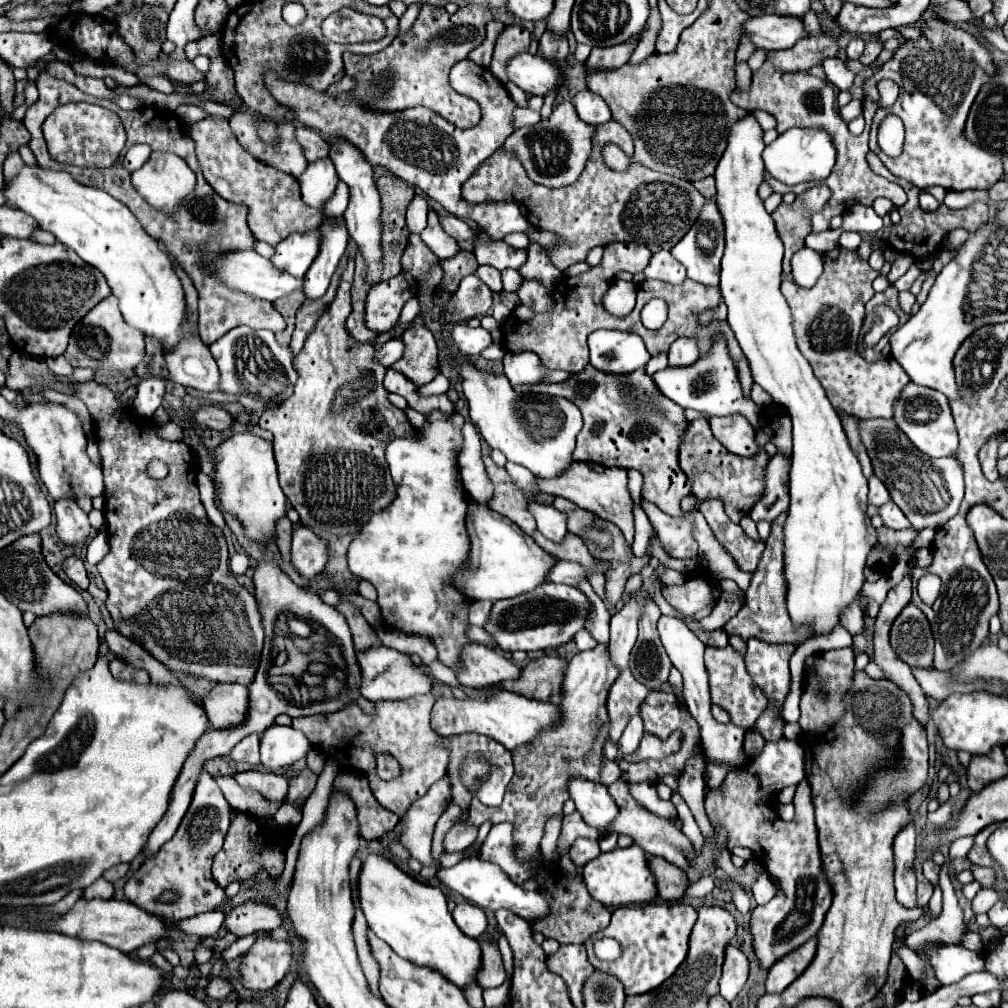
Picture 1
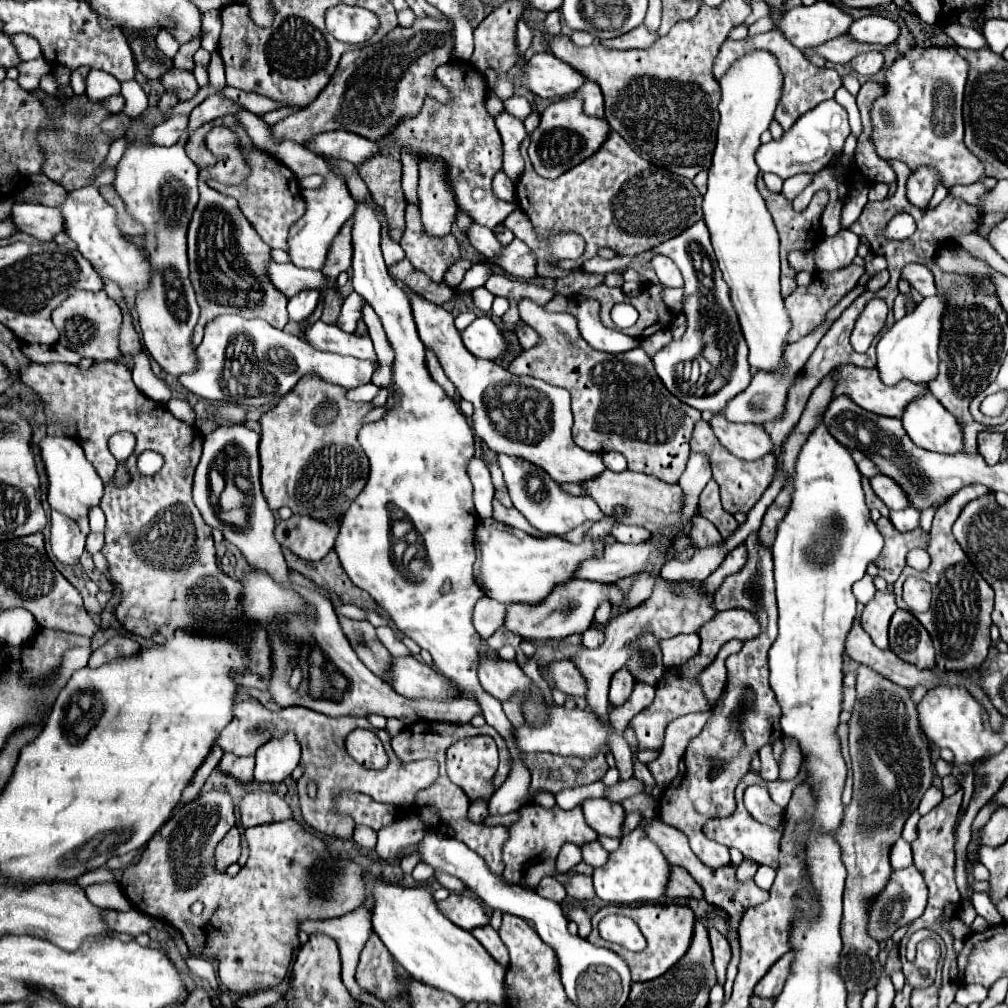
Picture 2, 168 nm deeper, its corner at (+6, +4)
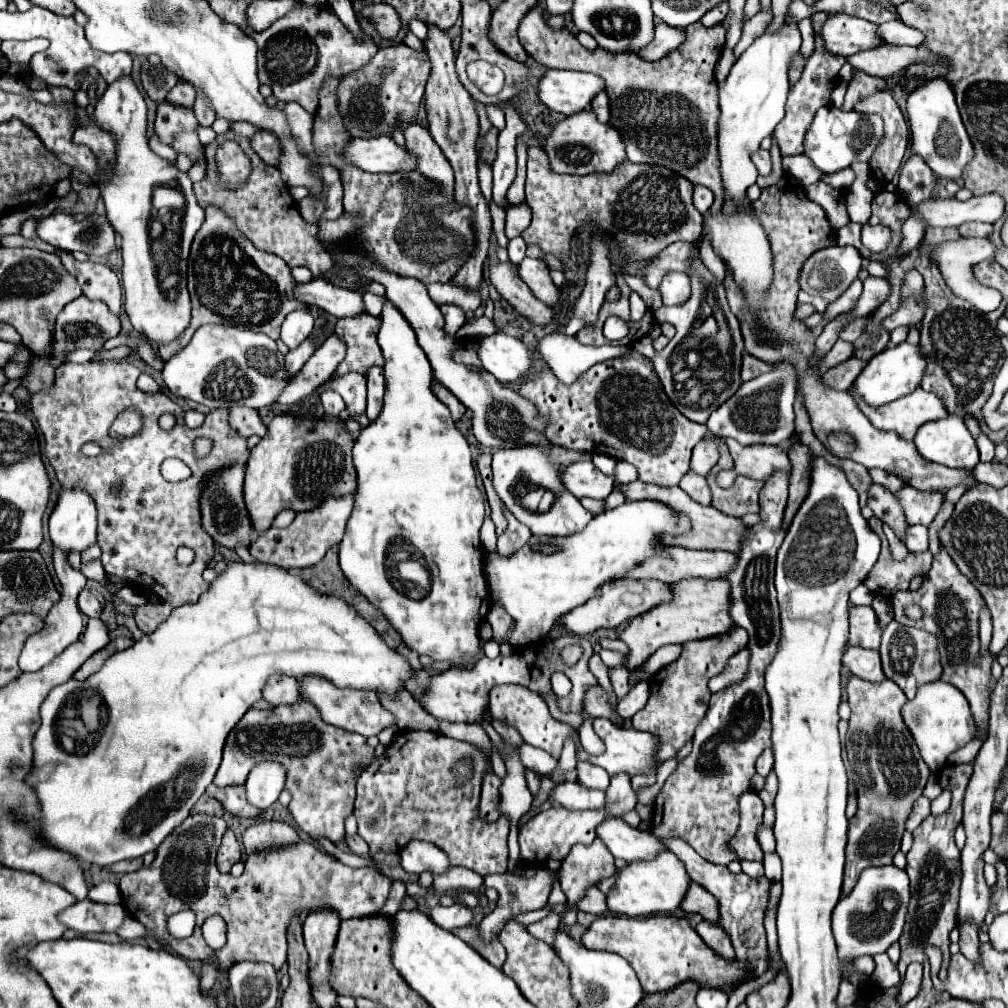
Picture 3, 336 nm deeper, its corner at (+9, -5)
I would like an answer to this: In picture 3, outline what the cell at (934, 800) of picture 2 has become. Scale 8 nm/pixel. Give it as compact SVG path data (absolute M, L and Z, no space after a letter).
M926 797L916 799L916 803L906 819L906 831L914 831L928 815L930 815L930 799L926 799Z

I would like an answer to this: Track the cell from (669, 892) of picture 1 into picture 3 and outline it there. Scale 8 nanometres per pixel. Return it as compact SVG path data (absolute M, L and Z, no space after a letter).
M692 883L692 887L688 889L688 893L680 905L680 909L686 909L686 913L698 913L710 923L716 923L716 919L720 915L716 899L698 883Z

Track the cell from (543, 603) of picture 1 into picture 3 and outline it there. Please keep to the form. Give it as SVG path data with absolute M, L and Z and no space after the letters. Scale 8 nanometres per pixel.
M618 579L618 581L612 581L612 583L606 583L602 585L600 589L600 595L590 599L588 603L576 607L574 611L566 613L558 623L574 633L574 635L590 635L594 633L596 629L614 629L646 611L650 611L652 607L658 607L660 603L668 603L672 599L672 585L670 583L660 583L658 579Z

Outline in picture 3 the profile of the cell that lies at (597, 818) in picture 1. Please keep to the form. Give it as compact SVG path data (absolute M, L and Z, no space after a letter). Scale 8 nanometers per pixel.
M608 817L598 827L598 837L606 843L610 853L624 861L650 861L658 853L666 851L662 839L654 837L650 831L632 829L622 819Z

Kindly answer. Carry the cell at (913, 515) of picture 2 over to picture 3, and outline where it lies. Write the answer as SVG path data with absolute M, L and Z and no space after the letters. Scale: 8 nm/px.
M912 525L908 529L908 535L906 535L906 547L912 551L912 553L922 553L922 551L928 551L928 529L924 525Z

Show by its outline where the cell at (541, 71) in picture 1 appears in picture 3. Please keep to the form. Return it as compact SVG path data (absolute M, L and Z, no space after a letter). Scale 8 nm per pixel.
M548 69L538 83L542 103L562 115L574 115L590 109L592 99L604 91L604 79L592 73Z

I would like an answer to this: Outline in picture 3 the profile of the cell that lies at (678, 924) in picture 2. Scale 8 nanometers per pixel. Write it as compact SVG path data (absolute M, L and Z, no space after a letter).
M602 915L584 931L582 945L622 955L638 973L646 993L666 993L686 981L694 981L704 989L734 991L742 983L754 979L750 963L740 963L738 959L730 961L714 953L686 919L674 915L654 915L646 919Z

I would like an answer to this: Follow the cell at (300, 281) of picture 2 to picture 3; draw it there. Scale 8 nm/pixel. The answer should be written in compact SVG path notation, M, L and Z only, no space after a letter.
M322 277L312 279L310 283L298 283L294 287L294 293L306 305L316 305L338 319L356 317L356 315L364 313L362 293L348 291L344 287L336 287Z

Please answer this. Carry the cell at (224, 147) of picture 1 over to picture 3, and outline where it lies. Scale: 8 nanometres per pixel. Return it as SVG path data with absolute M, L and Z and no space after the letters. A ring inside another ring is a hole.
M228 131L226 135L218 135L218 139L206 147L206 155L208 155L208 171L206 171L208 179L202 179L200 183L194 185L194 195L200 203L200 207L216 205L216 207L224 209L224 213L228 213L236 221L236 227L254 243L256 249L282 257L290 267L304 265L312 271L314 277L320 277L322 273L332 271L334 261L324 251L324 247L318 243L318 237L316 237L318 227L312 223L304 223L300 211L296 209L296 201L288 193L288 187L282 185L278 169L270 167L270 173L268 173L268 165L250 149L250 139L238 137L232 131ZM226 139L236 141L242 147L242 151L248 155L248 159L252 161L252 167L256 169L256 175L250 175L248 181L238 189L222 189L222 187L218 187L218 177L210 179L212 171L216 169L214 151Z

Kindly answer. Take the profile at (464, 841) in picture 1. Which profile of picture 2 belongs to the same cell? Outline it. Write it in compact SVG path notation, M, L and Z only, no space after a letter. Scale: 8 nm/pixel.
M473 802L469 806L469 820L475 822L475 824L479 824L485 818L487 818L487 802Z

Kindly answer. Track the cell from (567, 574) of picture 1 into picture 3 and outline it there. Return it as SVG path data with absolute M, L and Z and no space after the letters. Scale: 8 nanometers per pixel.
M668 547L666 553L670 555L670 559L666 557L654 557L644 561L642 565L638 565L634 571L630 571L626 577L630 579L660 579L664 583L678 583L680 579L690 579L690 577L700 577L700 579L722 579L728 575L728 571L732 571L732 567L736 565L736 553L730 551L694 551L694 549L684 549L684 547Z

